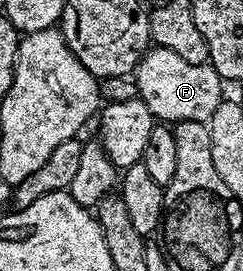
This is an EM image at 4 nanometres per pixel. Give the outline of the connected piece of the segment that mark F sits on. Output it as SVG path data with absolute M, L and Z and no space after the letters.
M158 45L145 50L144 57L136 65L135 78L135 93L146 104L146 108L150 108L153 119L164 124L186 120L207 123L214 116L218 104L226 98L225 83L212 65L190 64L187 60L182 60L182 56Z

